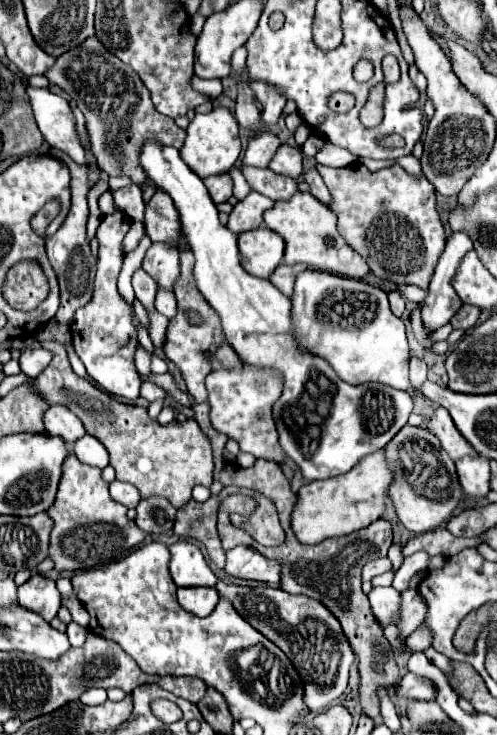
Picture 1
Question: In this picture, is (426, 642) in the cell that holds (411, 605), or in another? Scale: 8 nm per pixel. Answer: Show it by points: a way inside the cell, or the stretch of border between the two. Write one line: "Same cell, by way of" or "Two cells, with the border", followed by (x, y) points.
Two cells, with the border (406, 641), (408, 636), (412, 632), (414, 632), (414, 630), (416, 630), (418, 626), (423, 625)

